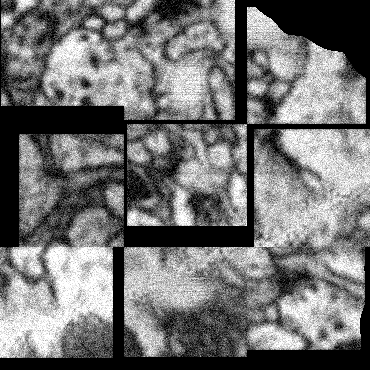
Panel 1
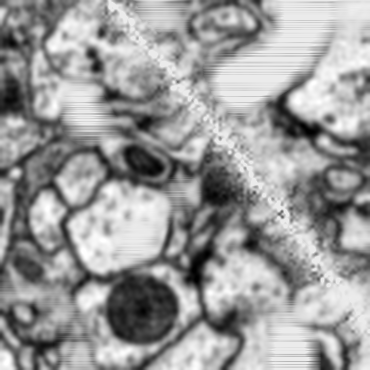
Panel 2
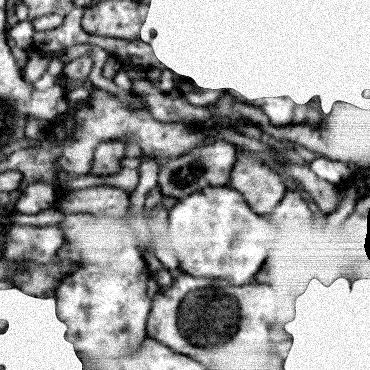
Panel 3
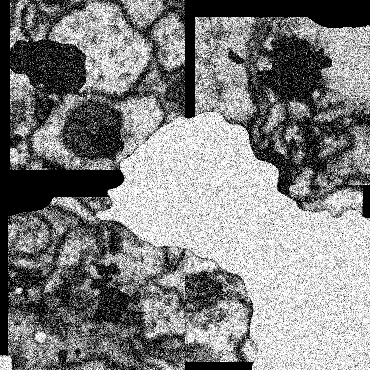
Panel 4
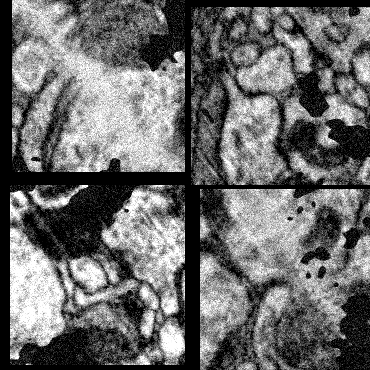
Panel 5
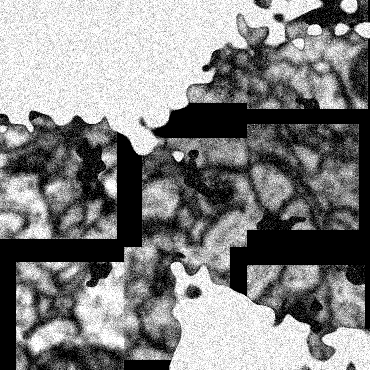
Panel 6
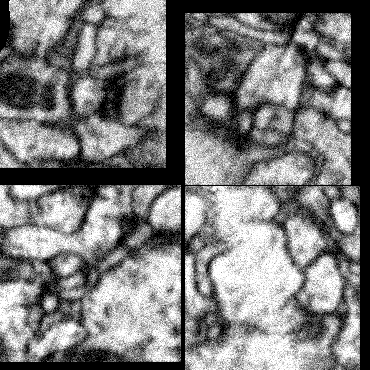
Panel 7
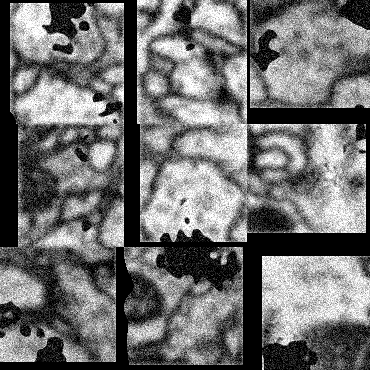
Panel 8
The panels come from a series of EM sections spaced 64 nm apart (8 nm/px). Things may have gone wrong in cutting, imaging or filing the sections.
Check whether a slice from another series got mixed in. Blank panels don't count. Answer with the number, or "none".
5

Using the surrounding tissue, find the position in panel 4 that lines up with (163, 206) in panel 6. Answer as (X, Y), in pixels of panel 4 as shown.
(356, 204)

